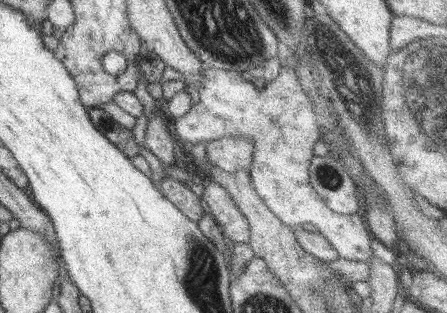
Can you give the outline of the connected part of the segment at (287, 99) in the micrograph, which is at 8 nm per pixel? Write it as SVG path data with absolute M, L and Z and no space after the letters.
M288 64L281 68L280 73L271 82L266 83L261 90L256 88L251 81L241 77L240 71L221 70L221 68L207 67L201 76L199 82L200 101L193 104L188 113L183 117L170 122L170 128L174 136L183 143L192 142L194 145L202 140L209 142L225 137L249 137L253 141L253 160L247 169L248 174L257 191L257 195L263 200L263 203L273 211L273 214L287 226L293 228L303 226L303 224L312 224L319 228L319 232L333 230L341 232L343 226L341 222L347 220L345 224L345 240L337 240L335 246L337 252L345 252L345 260L355 262L367 262L367 259L373 254L371 242L373 240L370 230L366 227L366 222L362 213L352 215L339 215L333 213L321 199L320 195L312 188L310 184L309 166L311 159L315 156L313 146L319 140L325 138L323 128L319 125L317 114L313 110L313 101L309 95L301 88L298 76L293 64Z

